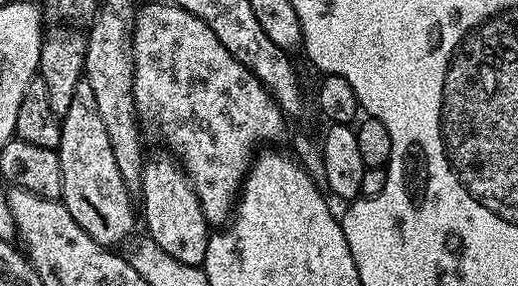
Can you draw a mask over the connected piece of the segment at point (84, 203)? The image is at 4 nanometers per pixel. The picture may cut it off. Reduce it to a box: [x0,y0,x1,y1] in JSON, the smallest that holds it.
[56,79,136,247]

